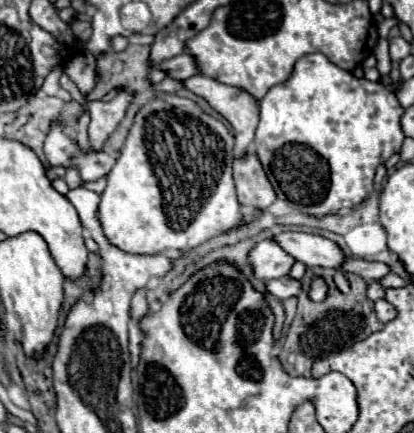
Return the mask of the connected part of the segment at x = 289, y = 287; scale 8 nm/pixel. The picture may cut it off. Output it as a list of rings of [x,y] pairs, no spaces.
[[[280,277],[280,279],[272,279],[272,281],[268,281],[266,283],[266,287],[268,287],[268,291],[272,293],[272,295],[276,295],[278,299],[288,299],[288,297],[294,297],[294,295],[298,295],[300,291],[302,291],[302,283],[298,281],[298,279],[292,279],[292,277]]]

